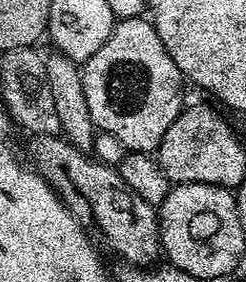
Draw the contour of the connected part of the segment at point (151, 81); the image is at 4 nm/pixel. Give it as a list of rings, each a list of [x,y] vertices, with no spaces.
[[[149,19],[118,20],[113,34],[81,69],[84,96],[98,132],[107,132],[132,152],[157,153],[172,122],[184,111],[182,71],[172,62]]]

